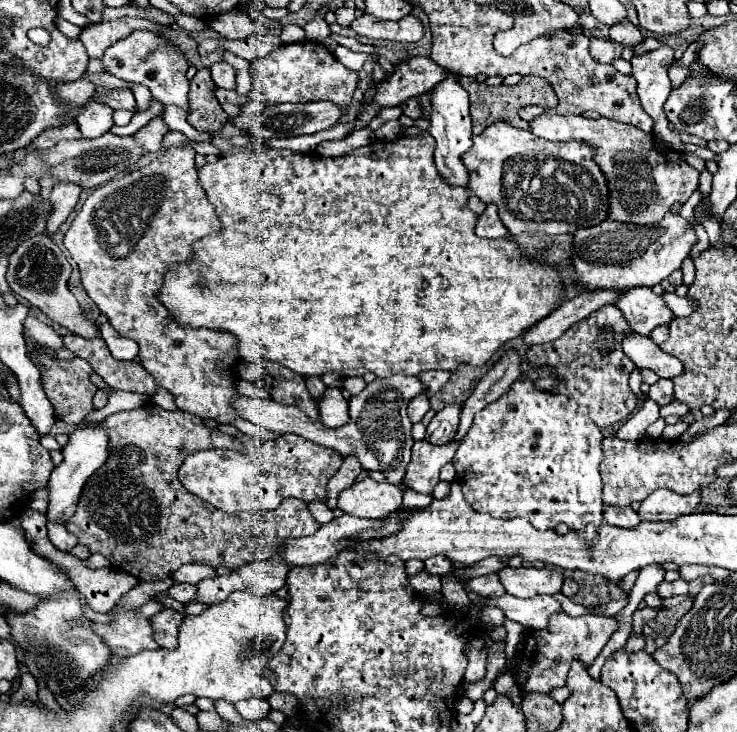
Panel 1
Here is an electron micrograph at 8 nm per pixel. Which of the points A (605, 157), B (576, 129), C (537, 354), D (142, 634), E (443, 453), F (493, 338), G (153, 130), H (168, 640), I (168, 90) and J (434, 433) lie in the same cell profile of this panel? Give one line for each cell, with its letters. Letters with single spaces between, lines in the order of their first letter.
A B
C
D
E
F
G
H
I
J

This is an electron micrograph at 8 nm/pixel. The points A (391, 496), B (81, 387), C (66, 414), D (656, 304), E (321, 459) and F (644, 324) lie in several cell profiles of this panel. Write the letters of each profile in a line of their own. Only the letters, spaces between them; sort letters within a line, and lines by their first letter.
A
B C
D F
E

